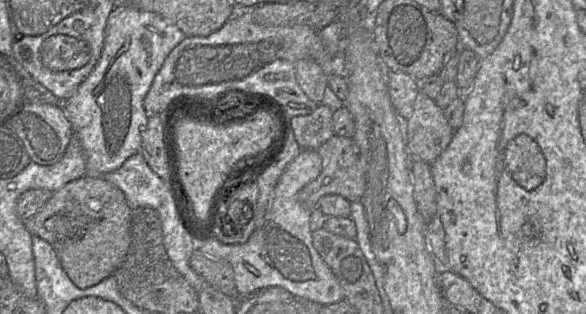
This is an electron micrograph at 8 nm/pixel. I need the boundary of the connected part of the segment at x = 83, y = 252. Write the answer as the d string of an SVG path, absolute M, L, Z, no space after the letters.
M82 176L52 193L35 215L22 221L32 235L52 246L70 280L86 289L113 275L123 263L131 242L131 212L115 185L102 177Z

